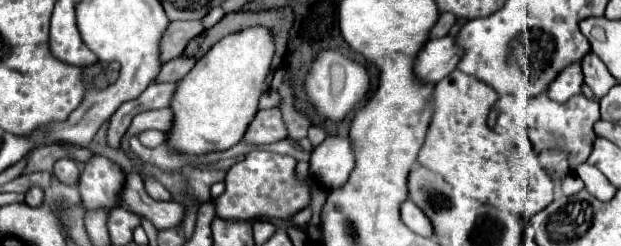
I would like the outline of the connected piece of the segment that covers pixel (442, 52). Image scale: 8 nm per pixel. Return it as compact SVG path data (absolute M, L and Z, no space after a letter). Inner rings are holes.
M454 36L430 38L416 58L414 72L420 80L436 84L452 70L456 70L462 56L464 56L464 50L456 44Z

